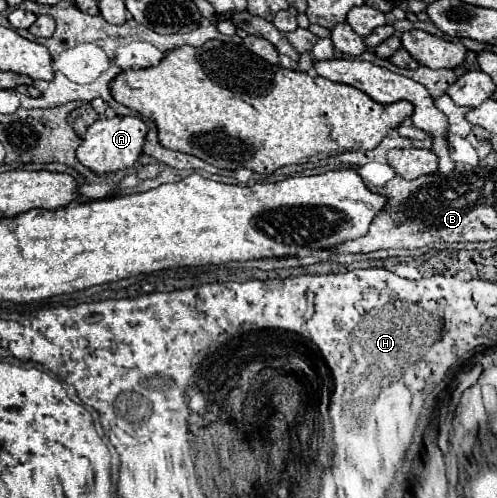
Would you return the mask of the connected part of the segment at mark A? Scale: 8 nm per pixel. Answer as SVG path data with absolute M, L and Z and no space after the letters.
M139 117L99 119L87 129L83 143L77 147L77 159L81 165L91 169L95 175L107 175L107 173L115 173L119 169L133 167L137 157L143 151L145 133L147 133L147 125Z

